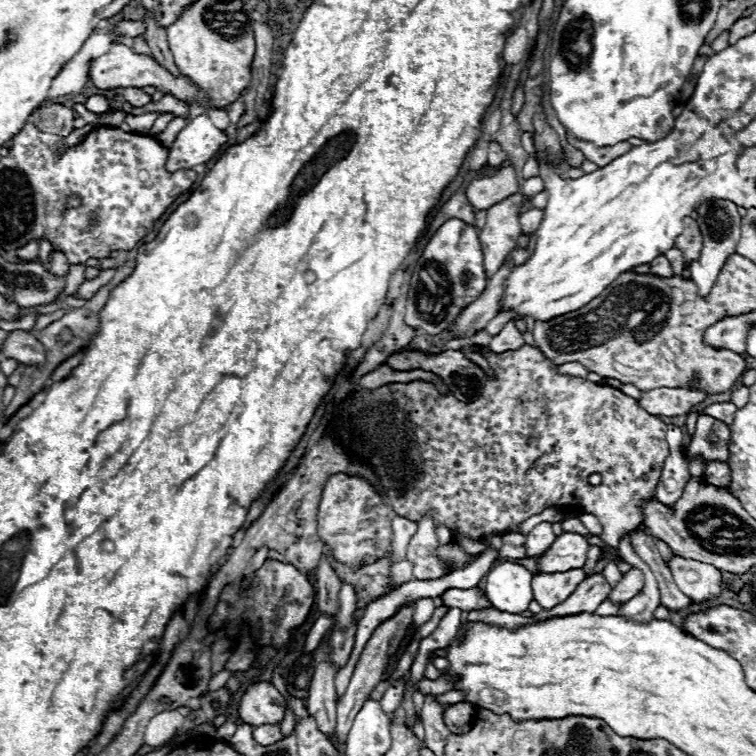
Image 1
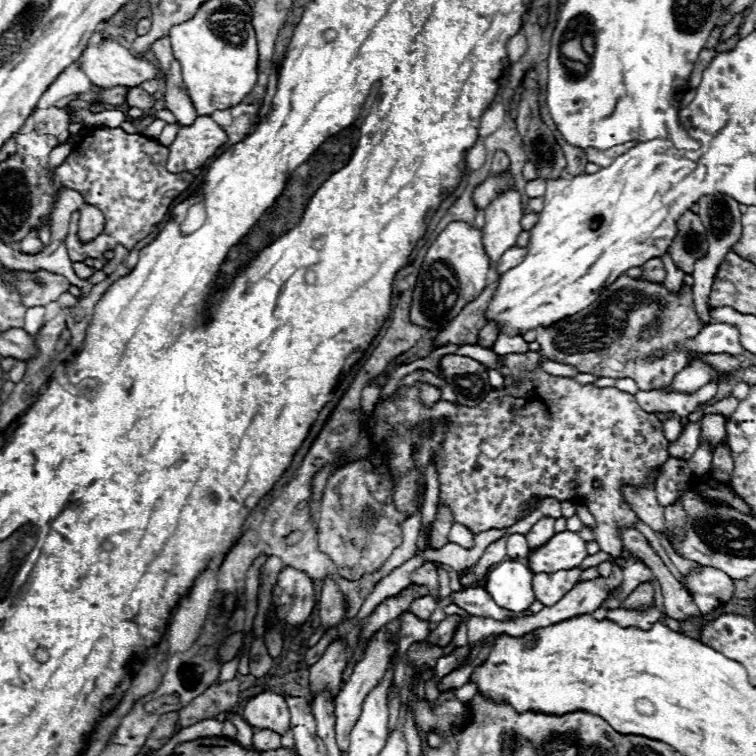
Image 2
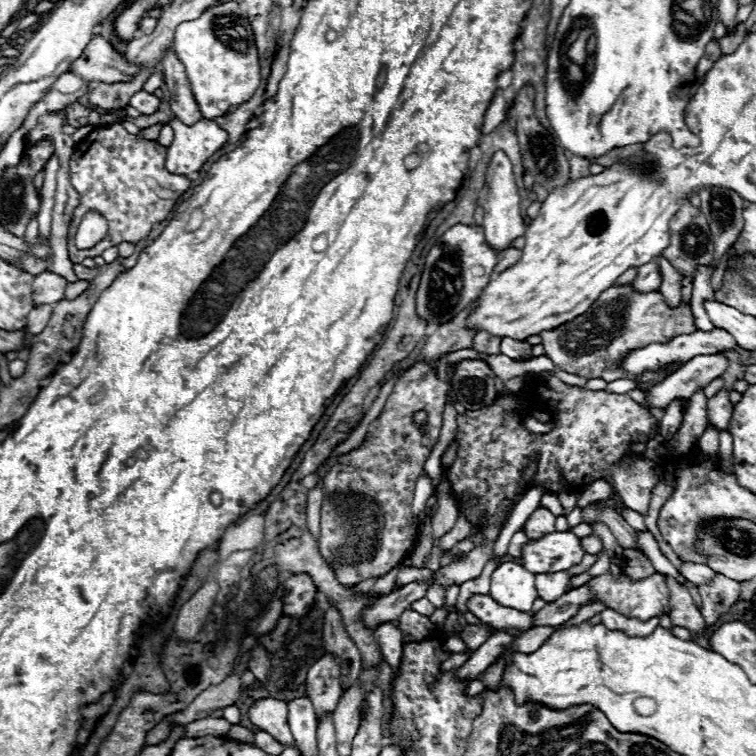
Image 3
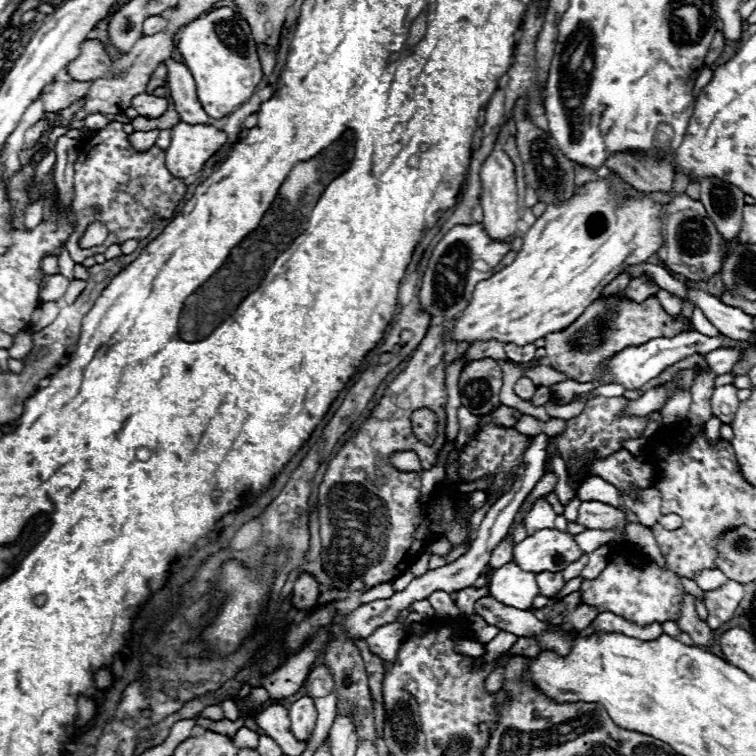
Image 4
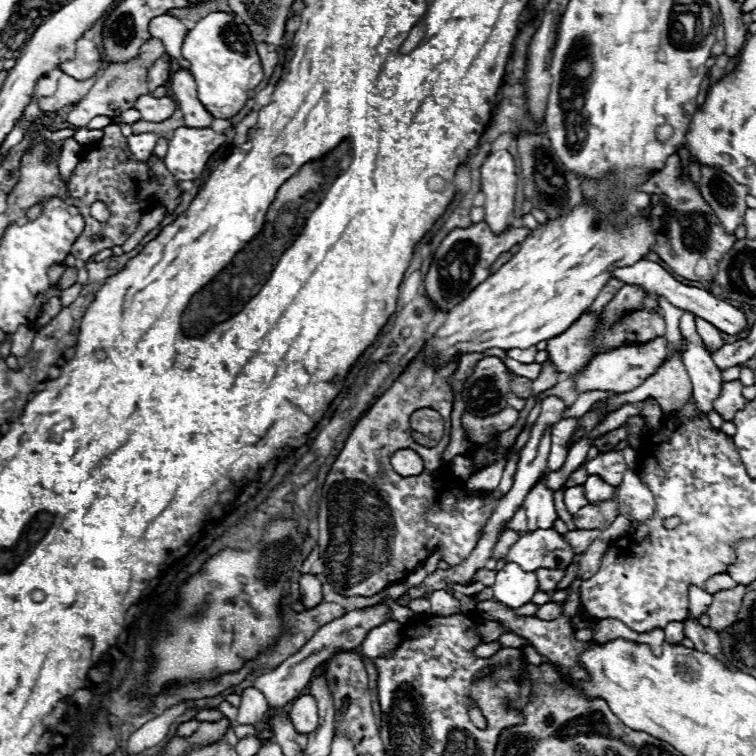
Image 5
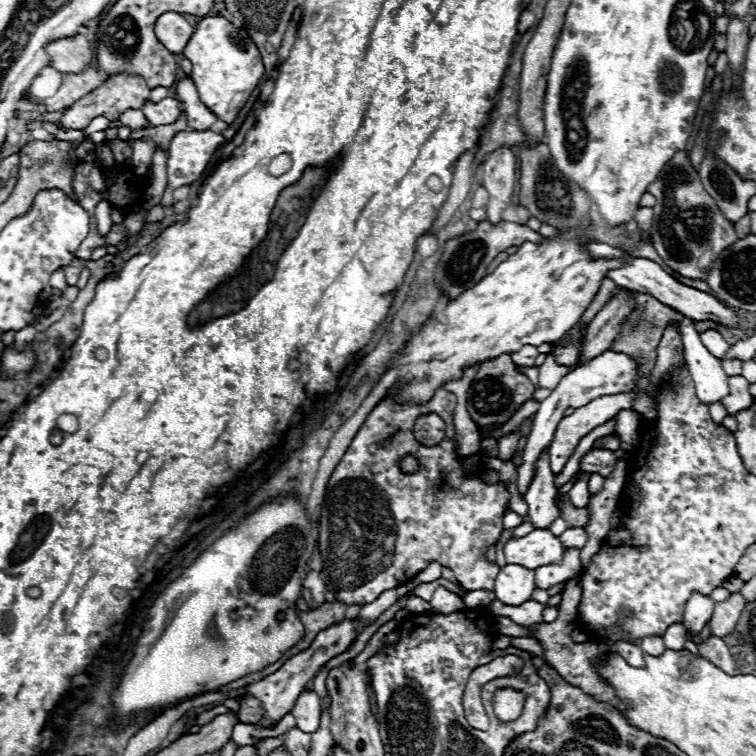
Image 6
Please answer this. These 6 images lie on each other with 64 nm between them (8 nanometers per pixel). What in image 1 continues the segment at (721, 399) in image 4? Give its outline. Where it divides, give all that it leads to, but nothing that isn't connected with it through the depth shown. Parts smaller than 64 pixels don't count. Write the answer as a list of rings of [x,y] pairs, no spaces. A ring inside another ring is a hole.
[[[702,414],[696,422],[696,432],[692,434],[692,442],[688,448],[688,458],[700,454],[706,462],[712,460],[728,460],[728,424]]]

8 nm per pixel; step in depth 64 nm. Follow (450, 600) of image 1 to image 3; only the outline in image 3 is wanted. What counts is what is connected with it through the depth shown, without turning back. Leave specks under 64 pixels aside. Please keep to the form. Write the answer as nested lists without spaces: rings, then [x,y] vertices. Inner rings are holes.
[[[484,594],[472,596],[468,600],[468,610],[484,624],[494,628],[514,628],[514,630],[528,632],[534,622],[534,616],[530,612],[516,612],[514,608],[504,608],[496,604],[496,600]]]

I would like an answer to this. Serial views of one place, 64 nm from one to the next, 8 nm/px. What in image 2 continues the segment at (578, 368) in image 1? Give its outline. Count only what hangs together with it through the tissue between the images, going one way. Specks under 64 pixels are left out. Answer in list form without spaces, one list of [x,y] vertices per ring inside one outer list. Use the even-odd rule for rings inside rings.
[[[542,360],[540,366],[542,366],[546,372],[554,374],[554,376],[574,376],[574,374],[578,374],[578,370],[574,370],[572,366],[558,364],[558,362],[552,362],[552,360]]]

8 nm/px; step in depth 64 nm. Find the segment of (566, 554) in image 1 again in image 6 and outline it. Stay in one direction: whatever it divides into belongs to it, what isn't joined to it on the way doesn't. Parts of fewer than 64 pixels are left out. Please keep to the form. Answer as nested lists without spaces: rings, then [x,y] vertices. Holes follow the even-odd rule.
[[[534,530],[522,538],[510,538],[504,544],[506,562],[524,564],[524,568],[556,564],[562,552],[564,552],[564,546],[550,530]]]

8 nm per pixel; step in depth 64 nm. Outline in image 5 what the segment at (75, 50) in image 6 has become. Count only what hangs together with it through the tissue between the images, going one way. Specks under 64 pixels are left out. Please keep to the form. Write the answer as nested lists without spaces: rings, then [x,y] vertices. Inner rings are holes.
[[[80,38],[76,44],[78,44],[78,48],[76,48],[74,58],[62,62],[58,68],[62,72],[74,76],[76,80],[86,80],[86,78],[90,78],[94,72],[98,72],[102,68],[102,58],[100,58],[100,54],[98,54],[92,40]]]

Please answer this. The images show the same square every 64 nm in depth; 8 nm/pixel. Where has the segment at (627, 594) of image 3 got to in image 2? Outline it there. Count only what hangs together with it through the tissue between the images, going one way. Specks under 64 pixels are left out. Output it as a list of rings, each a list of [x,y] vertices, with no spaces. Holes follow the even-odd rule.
[[[642,582],[638,588],[634,588],[628,598],[620,604],[620,608],[632,608],[632,610],[640,610],[640,608],[650,608],[654,606],[654,584],[652,582]]]

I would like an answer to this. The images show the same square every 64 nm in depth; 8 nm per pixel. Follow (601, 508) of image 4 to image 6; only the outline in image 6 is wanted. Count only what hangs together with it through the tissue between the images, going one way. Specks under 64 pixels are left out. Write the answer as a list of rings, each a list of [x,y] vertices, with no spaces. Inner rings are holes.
[[[568,496],[564,498],[564,510],[562,510],[562,518],[570,524],[570,526],[586,526],[588,524],[588,510],[586,508],[574,508],[572,502],[568,500]]]

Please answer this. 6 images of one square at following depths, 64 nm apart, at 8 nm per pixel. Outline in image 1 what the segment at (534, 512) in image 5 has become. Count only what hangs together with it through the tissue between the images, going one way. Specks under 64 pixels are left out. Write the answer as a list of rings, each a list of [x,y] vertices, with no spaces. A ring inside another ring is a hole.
[[[540,522],[528,536],[526,536],[526,556],[540,556],[540,552],[544,552],[544,548],[548,548],[548,544],[552,544],[554,540],[554,532],[552,532],[552,524],[550,522]]]

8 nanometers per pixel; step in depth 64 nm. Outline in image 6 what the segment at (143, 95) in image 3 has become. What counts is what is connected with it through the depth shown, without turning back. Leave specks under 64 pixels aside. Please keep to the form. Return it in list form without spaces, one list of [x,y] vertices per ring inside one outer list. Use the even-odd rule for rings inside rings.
[[[164,98],[160,100],[158,104],[150,104],[146,102],[144,108],[142,108],[144,116],[148,118],[150,124],[154,126],[160,126],[160,124],[172,124],[180,118],[182,114],[182,104],[180,100],[174,100],[174,98]]]

